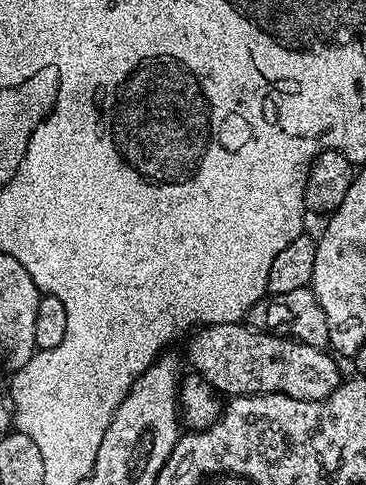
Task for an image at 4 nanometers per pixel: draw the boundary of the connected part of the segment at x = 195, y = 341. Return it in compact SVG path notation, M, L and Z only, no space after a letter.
M231 322L200 326L192 336L188 342L191 369L224 396L281 394L303 402L321 402L342 381L337 359L331 353L283 334L270 334L247 324Z

